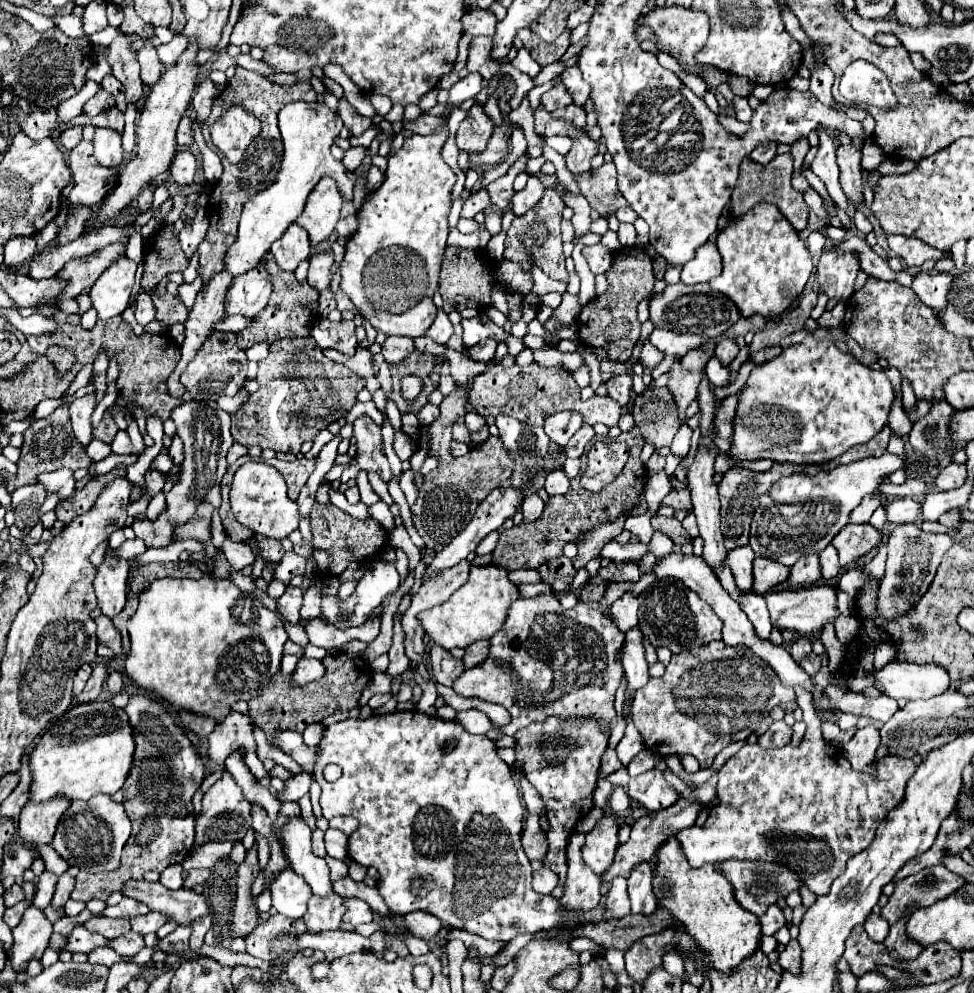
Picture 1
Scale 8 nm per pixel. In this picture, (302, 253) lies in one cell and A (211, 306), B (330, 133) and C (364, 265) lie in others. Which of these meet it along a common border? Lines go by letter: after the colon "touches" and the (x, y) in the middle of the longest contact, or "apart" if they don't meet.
A: apart
B: touches (281, 235)
C: apart

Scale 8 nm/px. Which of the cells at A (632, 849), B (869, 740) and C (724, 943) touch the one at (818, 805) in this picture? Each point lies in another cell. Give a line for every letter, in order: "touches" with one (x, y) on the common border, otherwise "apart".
A: touches (684, 828)
B: touches (852, 766)
C: touches (687, 859)

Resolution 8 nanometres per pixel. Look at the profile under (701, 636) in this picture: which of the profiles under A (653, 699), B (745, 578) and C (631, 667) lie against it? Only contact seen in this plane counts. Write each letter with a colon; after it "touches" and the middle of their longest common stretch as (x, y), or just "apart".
A: touches (697, 646)
B: apart
C: touches (640, 630)

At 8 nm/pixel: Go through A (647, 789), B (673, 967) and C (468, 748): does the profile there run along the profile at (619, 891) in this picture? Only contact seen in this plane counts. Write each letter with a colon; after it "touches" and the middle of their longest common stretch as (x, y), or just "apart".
A: apart
B: apart
C: touches (607, 911)

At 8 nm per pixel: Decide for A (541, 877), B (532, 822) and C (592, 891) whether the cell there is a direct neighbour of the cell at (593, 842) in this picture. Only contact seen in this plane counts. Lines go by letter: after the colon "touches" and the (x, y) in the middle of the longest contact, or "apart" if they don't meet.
A: apart
B: apart
C: touches (585, 862)

